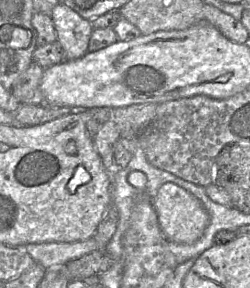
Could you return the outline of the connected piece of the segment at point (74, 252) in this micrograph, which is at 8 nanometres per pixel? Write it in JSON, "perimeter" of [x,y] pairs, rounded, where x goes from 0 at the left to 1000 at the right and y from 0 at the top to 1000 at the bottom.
{"perimeter":[[[372,823],[336,837],[308,840],[128,844],[64,861],[96,865],[144,910],[164,917],[188,938],[208,927],[228,927],[264,917],[284,903],[320,896],[392,865],[384,837]]]}

